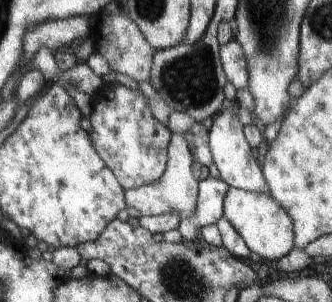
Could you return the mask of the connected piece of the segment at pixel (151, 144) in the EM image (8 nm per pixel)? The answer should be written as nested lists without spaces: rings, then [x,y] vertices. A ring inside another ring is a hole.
[[[119,83],[103,85],[100,93],[92,100],[92,115],[89,119],[92,129],[88,131],[88,137],[122,189],[150,186],[164,175],[171,131],[154,118],[144,93]]]

